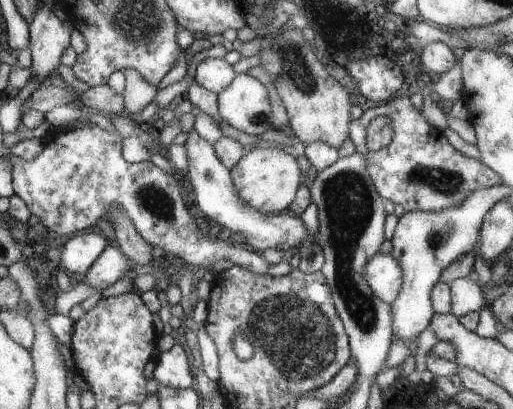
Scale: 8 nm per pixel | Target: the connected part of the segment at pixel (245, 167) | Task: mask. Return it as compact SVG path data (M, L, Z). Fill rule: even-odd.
M251 149L243 155L236 167L230 169L230 175L238 197L242 197L248 207L265 214L286 212L302 183L302 169L298 165L298 159L286 154L282 149Z

